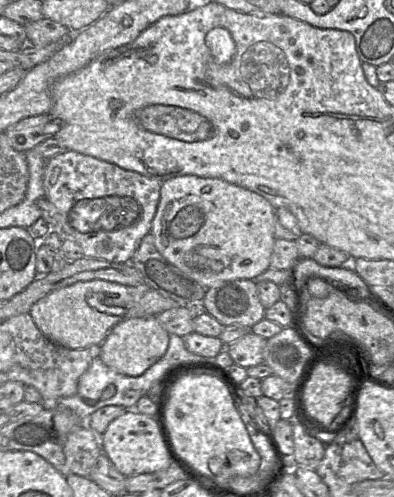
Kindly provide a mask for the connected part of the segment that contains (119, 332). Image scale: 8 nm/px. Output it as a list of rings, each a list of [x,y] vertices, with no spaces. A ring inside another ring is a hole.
[[[156,316],[131,318],[115,325],[101,344],[99,358],[109,368],[127,376],[139,376],[166,353],[170,333]]]

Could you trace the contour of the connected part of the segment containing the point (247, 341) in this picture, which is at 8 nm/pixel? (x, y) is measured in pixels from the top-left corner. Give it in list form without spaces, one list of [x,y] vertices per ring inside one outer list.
[[[251,330],[243,337],[226,345],[226,349],[234,363],[248,368],[265,362],[266,338],[253,333]]]

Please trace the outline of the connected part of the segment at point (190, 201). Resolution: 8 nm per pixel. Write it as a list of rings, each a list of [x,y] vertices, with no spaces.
[[[181,175],[161,184],[151,233],[158,251],[205,288],[224,281],[254,279],[271,267],[276,241],[275,207],[260,194],[221,178]]]

